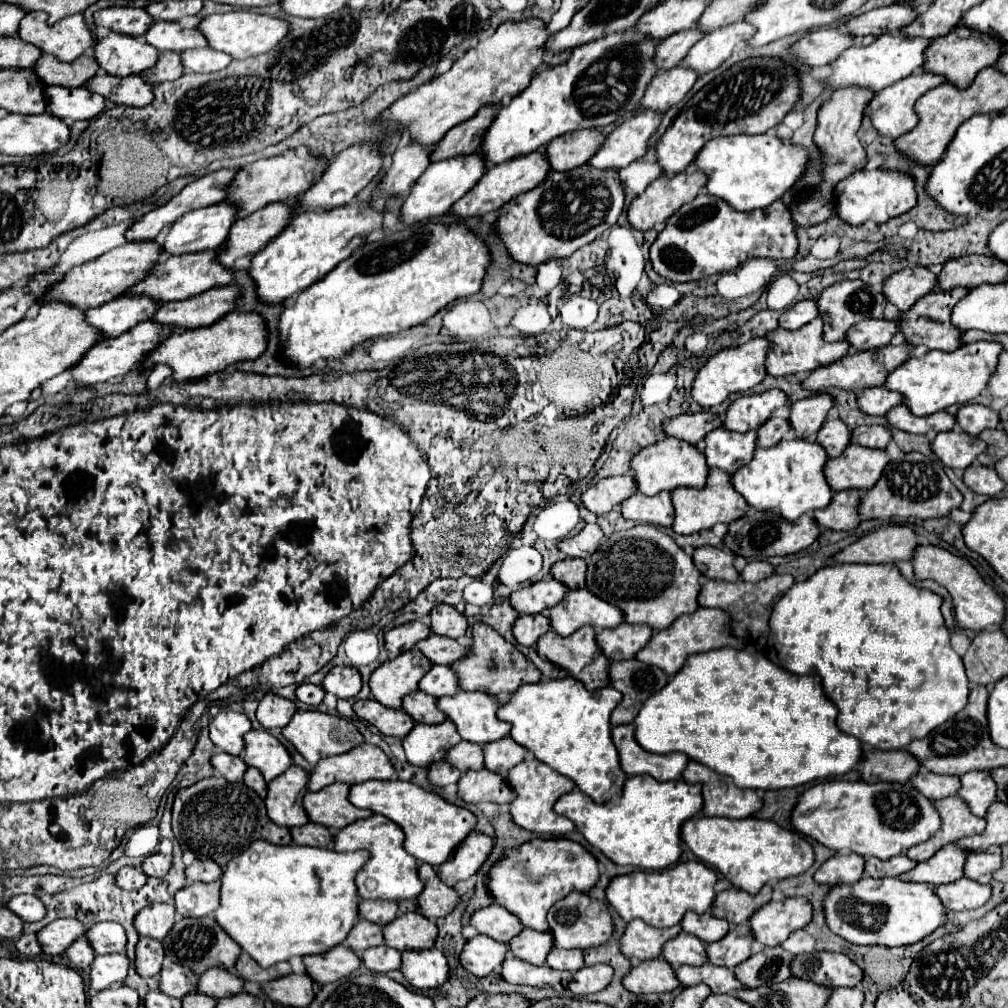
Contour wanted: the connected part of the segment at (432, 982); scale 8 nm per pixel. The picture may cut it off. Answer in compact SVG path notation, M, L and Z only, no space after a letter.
M436 948L404 950L400 972L414 988L438 988L448 980L448 962Z

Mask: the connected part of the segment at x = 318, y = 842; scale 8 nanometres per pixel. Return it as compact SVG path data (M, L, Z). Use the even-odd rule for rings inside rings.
M308 822L298 828L290 828L292 842L298 846L318 846L318 848L332 848L332 832L320 824Z

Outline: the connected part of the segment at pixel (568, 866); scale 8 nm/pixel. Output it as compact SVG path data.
M532 838L520 846L506 848L502 858L486 874L486 888L496 904L518 916L522 926L548 932L546 912L570 892L588 892L598 880L596 858L578 842L566 838Z

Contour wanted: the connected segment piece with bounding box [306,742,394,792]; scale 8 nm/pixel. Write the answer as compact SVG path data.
M360 744L346 754L322 758L306 784L308 792L322 790L334 782L358 784L366 780L390 780L394 776L394 766L388 756L372 744Z

